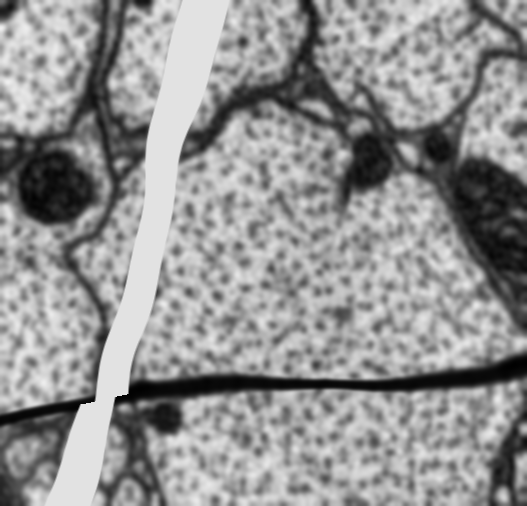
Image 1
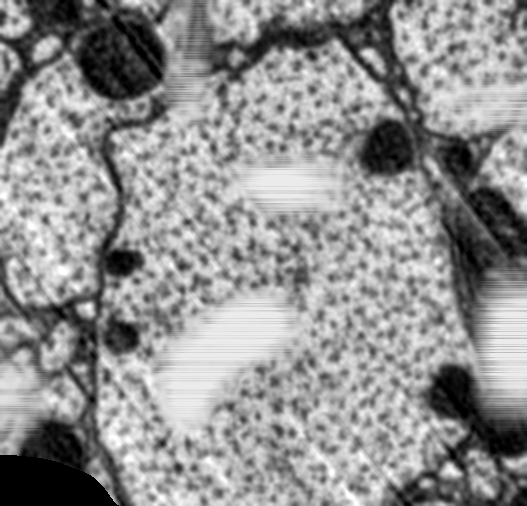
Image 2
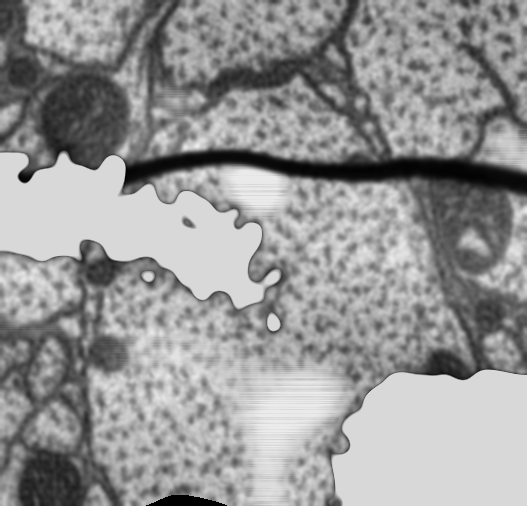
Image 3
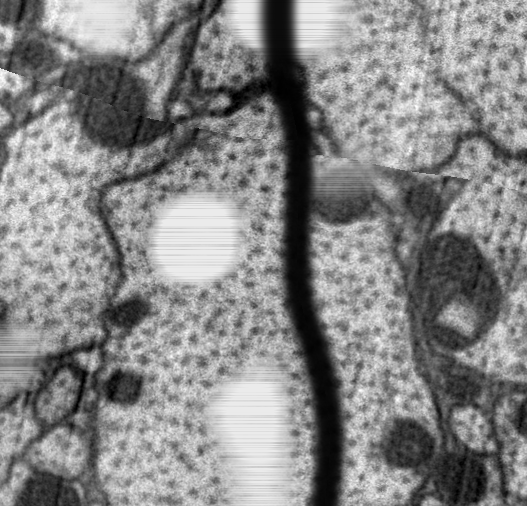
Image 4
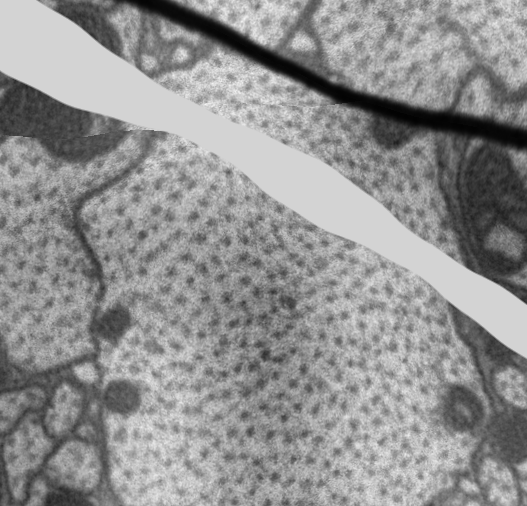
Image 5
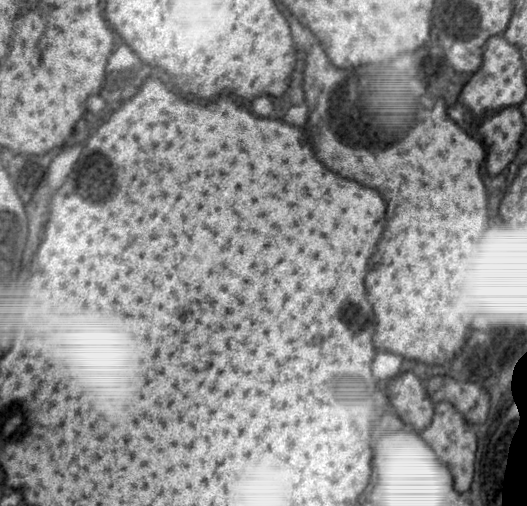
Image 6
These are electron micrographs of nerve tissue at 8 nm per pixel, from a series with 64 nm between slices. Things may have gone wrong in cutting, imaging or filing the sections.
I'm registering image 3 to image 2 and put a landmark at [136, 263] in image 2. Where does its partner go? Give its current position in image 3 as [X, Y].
[114, 272]

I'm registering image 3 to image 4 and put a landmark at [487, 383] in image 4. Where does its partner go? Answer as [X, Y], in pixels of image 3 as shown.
[513, 305]

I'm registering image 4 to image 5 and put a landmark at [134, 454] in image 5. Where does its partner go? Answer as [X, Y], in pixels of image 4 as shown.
[128, 443]

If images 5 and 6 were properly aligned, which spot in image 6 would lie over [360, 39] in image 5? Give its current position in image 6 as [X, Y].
[69, 67]

